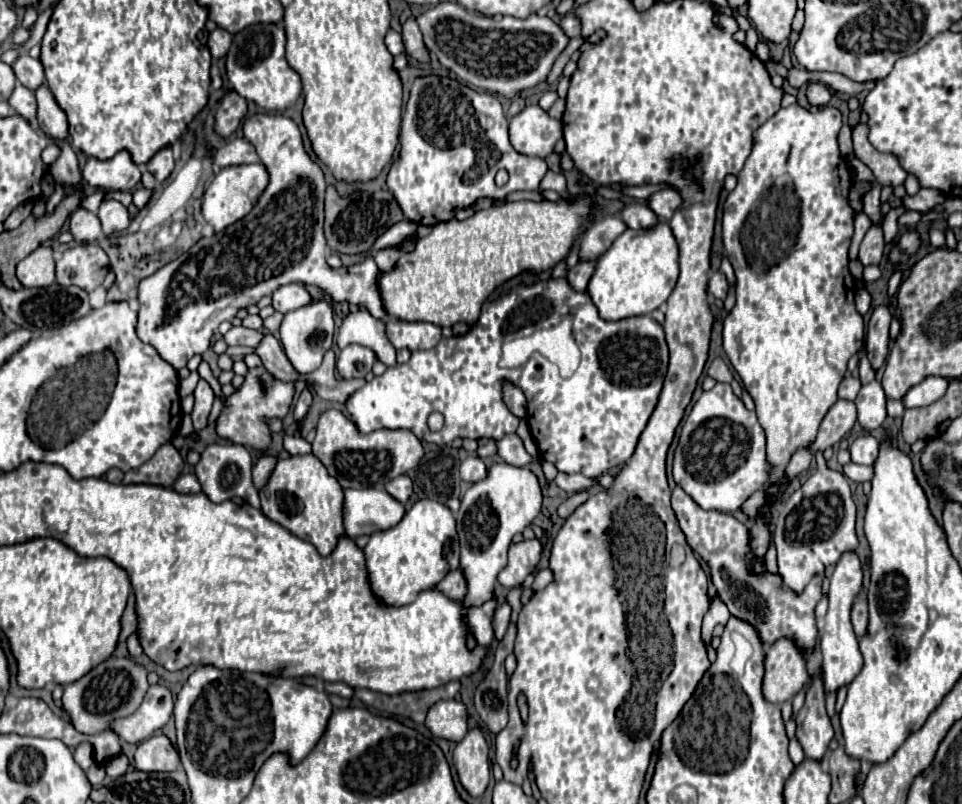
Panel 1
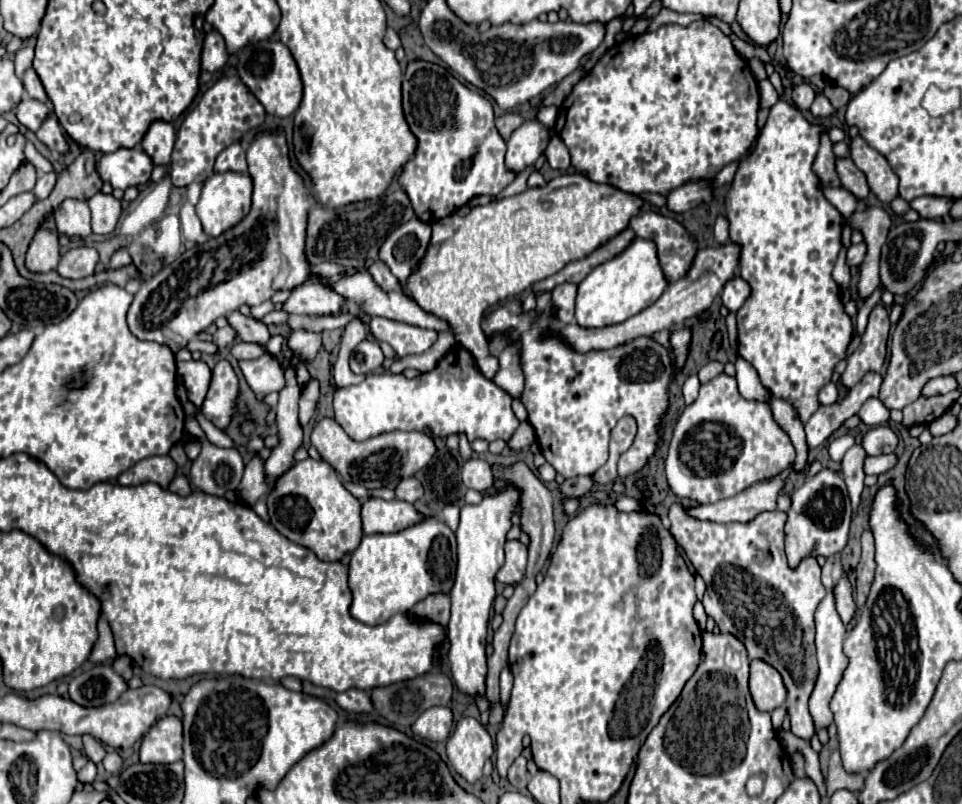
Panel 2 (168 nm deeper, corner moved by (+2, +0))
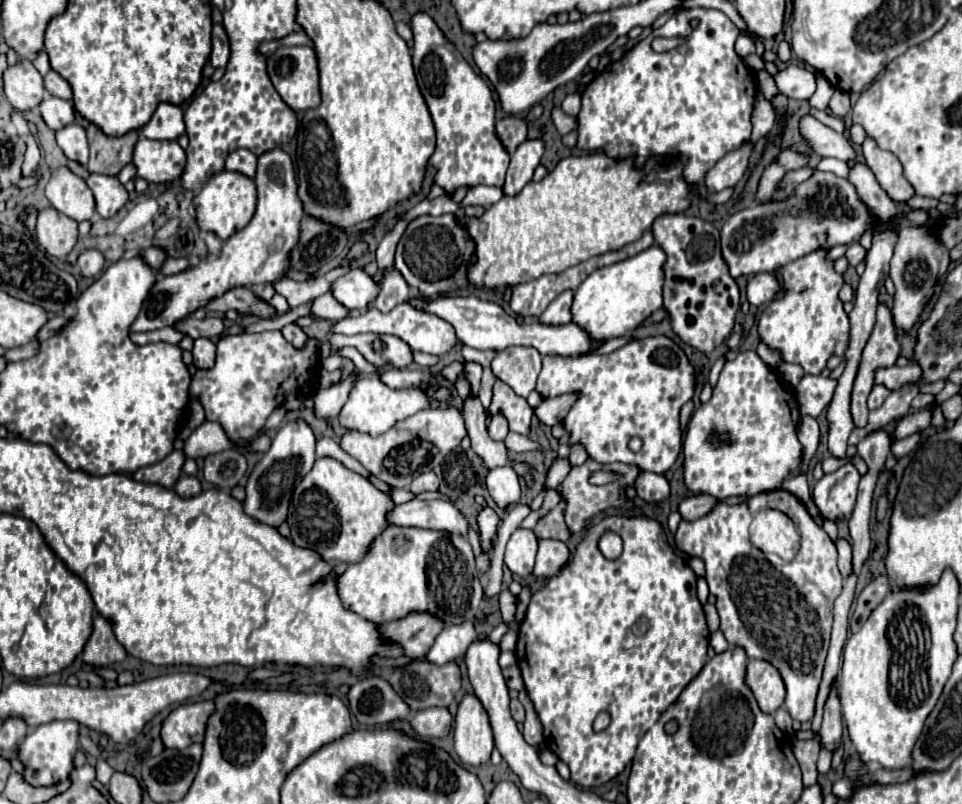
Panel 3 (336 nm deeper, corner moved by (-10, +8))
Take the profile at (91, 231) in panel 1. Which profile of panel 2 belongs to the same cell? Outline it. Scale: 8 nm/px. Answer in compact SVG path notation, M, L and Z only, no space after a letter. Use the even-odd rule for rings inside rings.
M66 198L54 210L54 220L56 220L56 228L60 234L78 236L78 238L86 238L92 234L92 230L90 230L90 208L84 200Z

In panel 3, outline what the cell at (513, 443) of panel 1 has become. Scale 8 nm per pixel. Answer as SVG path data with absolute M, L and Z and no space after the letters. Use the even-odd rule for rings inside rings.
M556 396L552 400L544 400L536 410L536 418L540 424L546 426L556 426L558 422L564 420L564 416L568 414L568 408L574 404L576 396Z

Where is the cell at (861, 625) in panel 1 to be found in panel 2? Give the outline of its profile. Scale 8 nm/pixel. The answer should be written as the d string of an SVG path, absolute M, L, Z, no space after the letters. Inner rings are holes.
M844 572L838 576L838 580L834 584L834 600L836 600L836 610L842 618L842 622L848 624L852 620L852 616L856 614L856 604L852 598L852 584Z

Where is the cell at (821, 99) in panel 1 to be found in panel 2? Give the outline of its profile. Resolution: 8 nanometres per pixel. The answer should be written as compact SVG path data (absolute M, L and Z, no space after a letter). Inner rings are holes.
M802 82L802 84L794 86L794 90L792 90L792 102L800 112L806 112L810 108L814 96L816 96L816 92L808 82Z

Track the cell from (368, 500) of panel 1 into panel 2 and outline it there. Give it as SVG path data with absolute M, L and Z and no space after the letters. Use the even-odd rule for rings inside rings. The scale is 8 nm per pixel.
M370 498L362 504L364 534L400 532L422 520L424 520L424 514L420 514L410 502L404 502L398 498L396 500Z

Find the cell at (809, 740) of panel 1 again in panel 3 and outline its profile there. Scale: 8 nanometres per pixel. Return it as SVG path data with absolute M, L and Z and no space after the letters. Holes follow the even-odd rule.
M772 490L772 492L760 492L752 496L744 504L728 506L718 504L708 516L698 518L694 522L682 520L676 530L676 544L680 550L684 550L690 556L700 556L706 562L706 582L710 586L710 594L716 596L716 608L720 614L720 630L724 632L728 644L740 644L750 658L768 660L774 664L786 684L786 708L794 720L810 722L816 708L816 694L824 672L824 660L828 652L830 642L830 628L832 628L832 606L838 594L842 592L842 576L836 566L836 546L828 538L828 534L814 524L812 516L808 514L806 506L790 492L786 490ZM768 508L776 508L780 512L786 512L786 516L796 524L800 532L800 550L794 556L792 562L782 564L780 568L772 566L768 558L752 546L748 528L752 524L752 512L762 512Z

